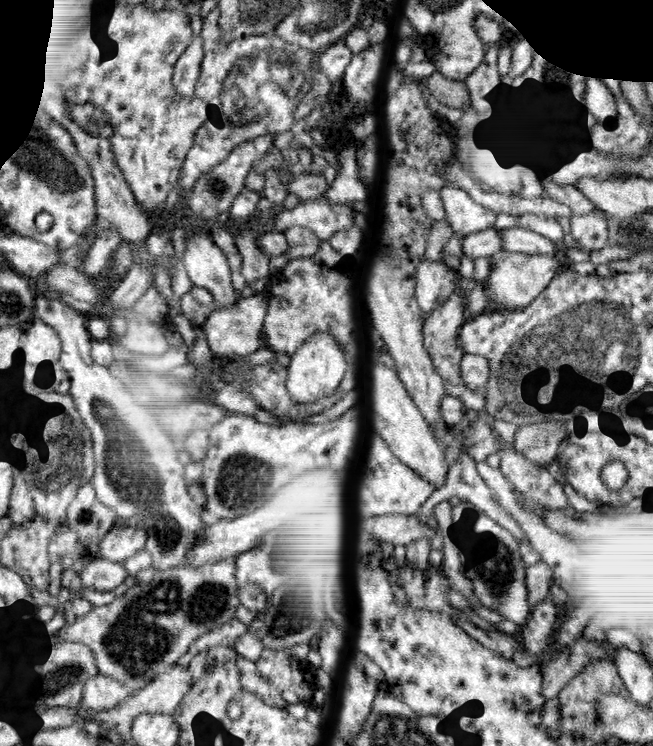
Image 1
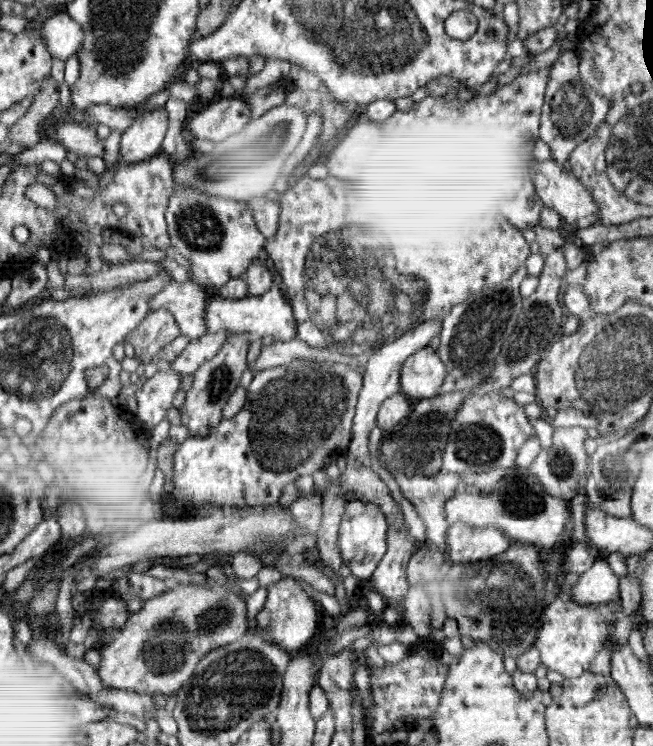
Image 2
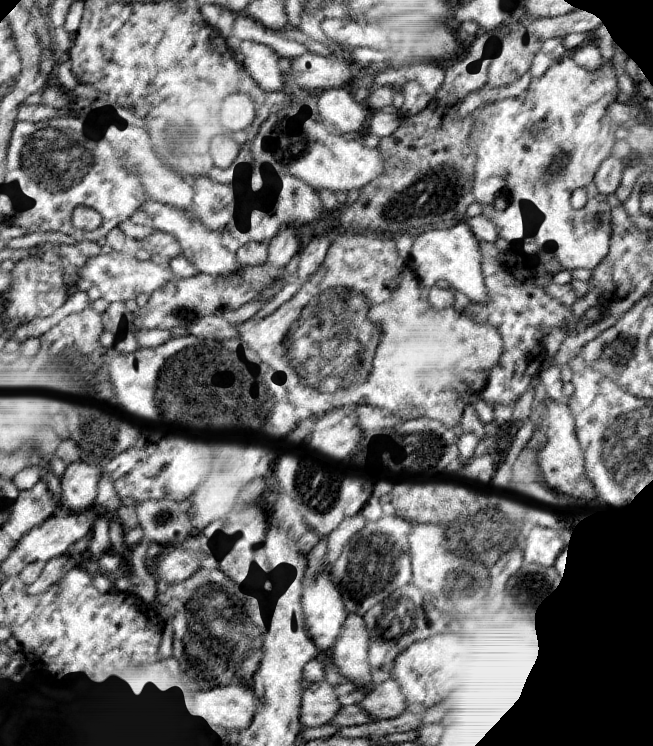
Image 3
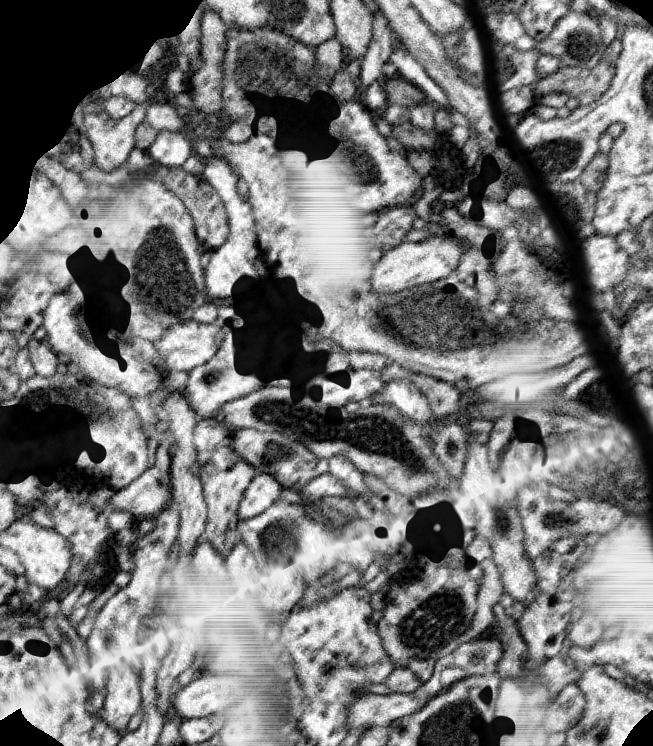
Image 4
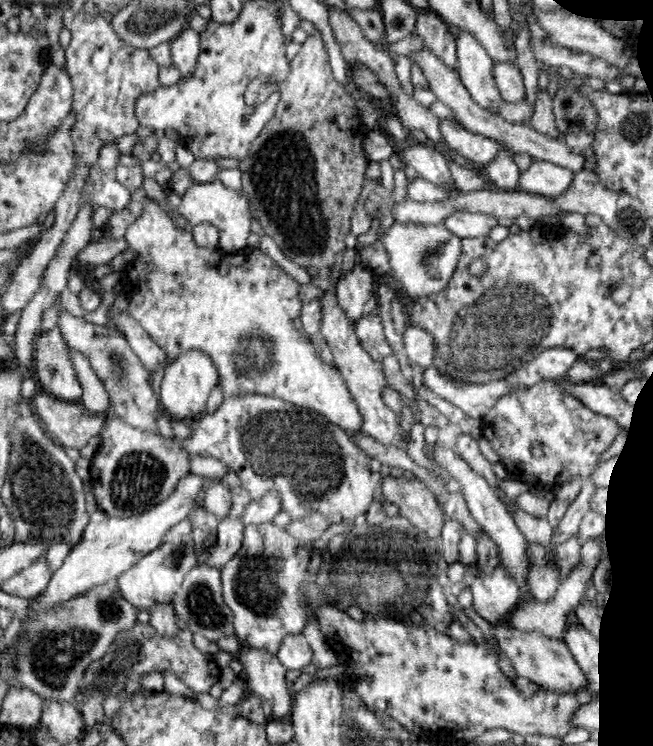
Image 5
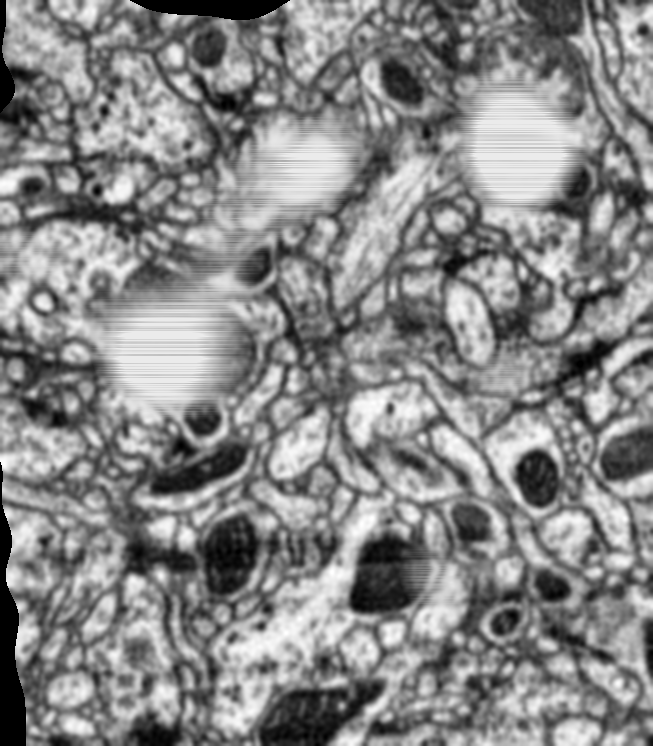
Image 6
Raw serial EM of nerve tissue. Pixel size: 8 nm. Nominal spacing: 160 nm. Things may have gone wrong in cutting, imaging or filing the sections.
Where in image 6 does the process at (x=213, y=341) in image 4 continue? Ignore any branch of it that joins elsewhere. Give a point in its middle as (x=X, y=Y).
(x=580, y=489)

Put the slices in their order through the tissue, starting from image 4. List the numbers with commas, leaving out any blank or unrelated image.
4, 6, 1, 5, 3, 2

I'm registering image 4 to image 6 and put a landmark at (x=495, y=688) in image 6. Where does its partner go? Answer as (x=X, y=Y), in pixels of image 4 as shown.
(x=125, y=553)

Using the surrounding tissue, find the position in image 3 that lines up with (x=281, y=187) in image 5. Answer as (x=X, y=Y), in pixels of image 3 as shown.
(x=427, y=199)

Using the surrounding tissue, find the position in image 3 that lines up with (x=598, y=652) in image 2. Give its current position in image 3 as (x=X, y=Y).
(x=260, y=741)

